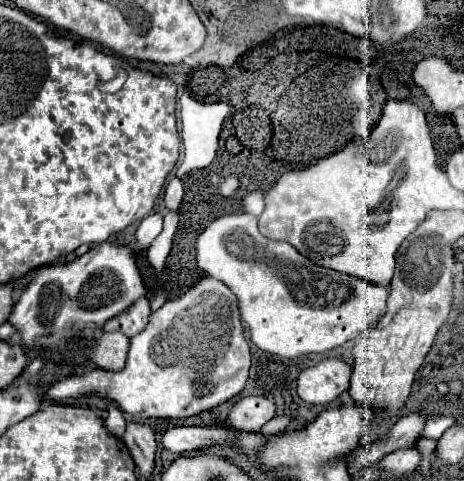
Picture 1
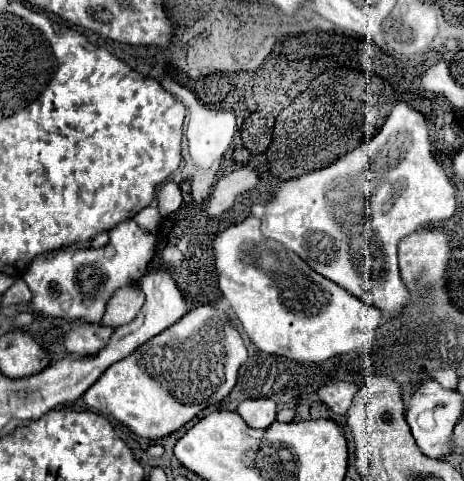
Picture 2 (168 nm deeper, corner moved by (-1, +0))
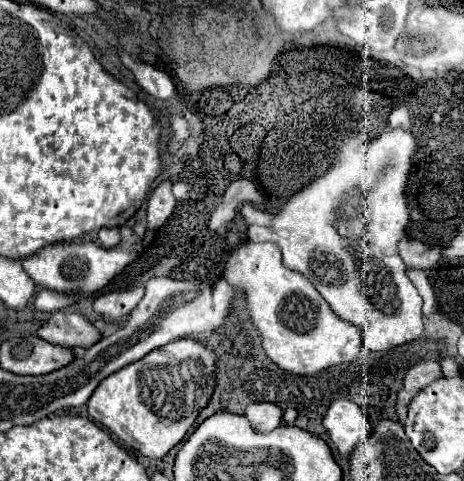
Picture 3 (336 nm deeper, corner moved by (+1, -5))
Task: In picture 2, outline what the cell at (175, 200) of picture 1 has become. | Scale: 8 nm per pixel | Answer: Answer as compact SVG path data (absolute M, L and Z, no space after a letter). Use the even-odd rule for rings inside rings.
M165 182L159 192L157 192L157 202L159 202L159 214L165 218L171 212L175 212L181 206L181 190L175 182Z

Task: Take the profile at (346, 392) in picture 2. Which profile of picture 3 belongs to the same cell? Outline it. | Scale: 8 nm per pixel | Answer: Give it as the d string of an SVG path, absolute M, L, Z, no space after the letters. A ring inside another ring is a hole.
M349 399L331 401L323 425L331 441L343 455L349 455L355 449L355 443L371 433L371 425L365 413L355 401Z

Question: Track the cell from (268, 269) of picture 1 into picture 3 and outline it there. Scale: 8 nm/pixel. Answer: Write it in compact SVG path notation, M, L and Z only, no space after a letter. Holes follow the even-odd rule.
M245 241L227 259L223 277L245 295L247 315L259 331L265 355L285 371L297 375L317 373L333 365L351 363L361 351L361 331L353 323L337 319L305 275L285 269L275 243Z

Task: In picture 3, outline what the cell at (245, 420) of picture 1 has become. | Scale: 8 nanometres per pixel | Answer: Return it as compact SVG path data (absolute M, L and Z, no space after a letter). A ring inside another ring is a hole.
M253 403L245 409L245 417L257 433L269 433L281 425L283 411L273 403Z

